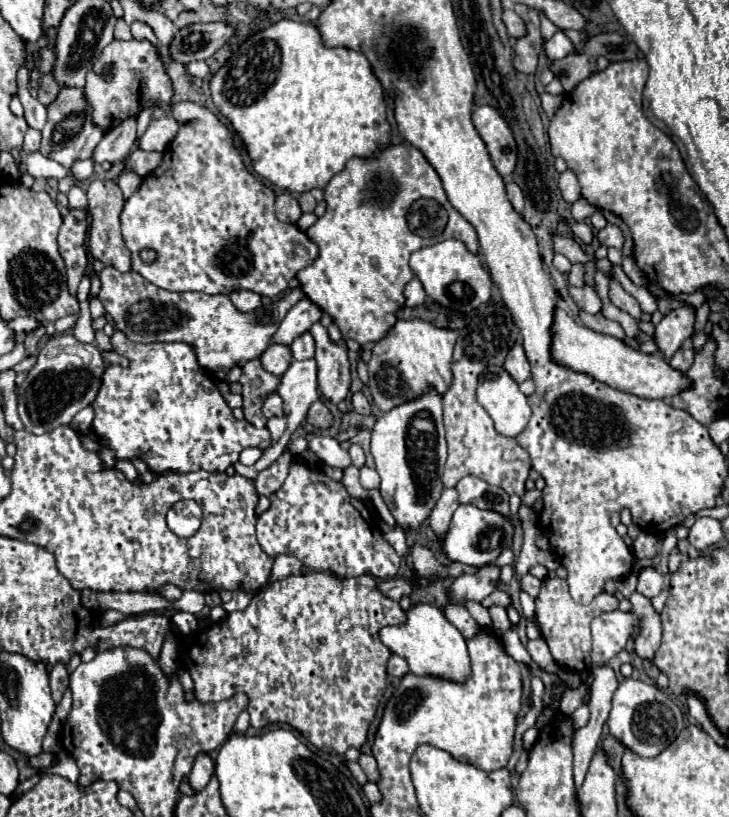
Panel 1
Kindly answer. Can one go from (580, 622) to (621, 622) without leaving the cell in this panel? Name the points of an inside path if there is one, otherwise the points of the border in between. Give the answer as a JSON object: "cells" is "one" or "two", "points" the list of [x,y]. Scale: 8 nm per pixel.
{"cells":"two","points":[[591,666],[591,622],[598,615],[619,609]]}

